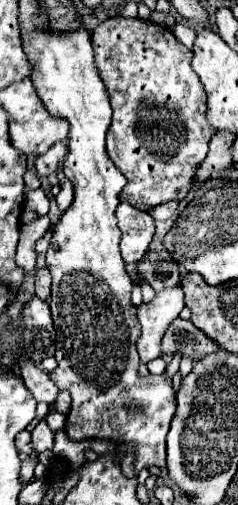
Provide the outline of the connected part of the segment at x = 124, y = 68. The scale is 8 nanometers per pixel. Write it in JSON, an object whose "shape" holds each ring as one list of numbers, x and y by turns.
{"shape":[[110,17,92,31,94,63,100,71,104,87,114,111,106,137,106,149,114,165,128,179,120,199,140,211,148,211,164,201,180,201,192,189,196,169,208,153,208,143,216,133,206,119,206,95,198,75,192,71,192,51,182,45,168,27,142,19]]}

